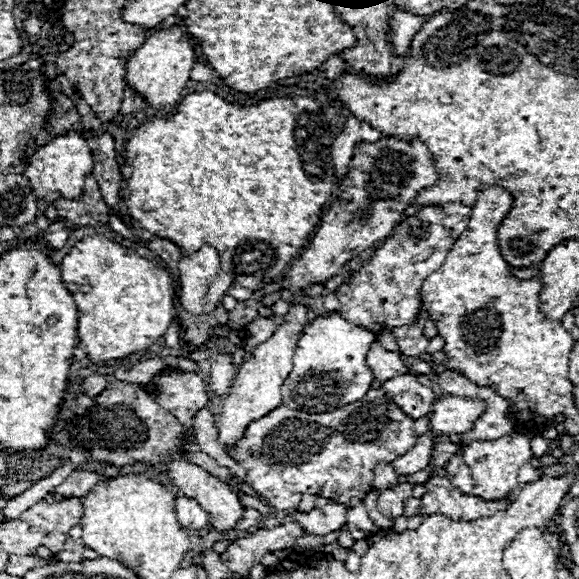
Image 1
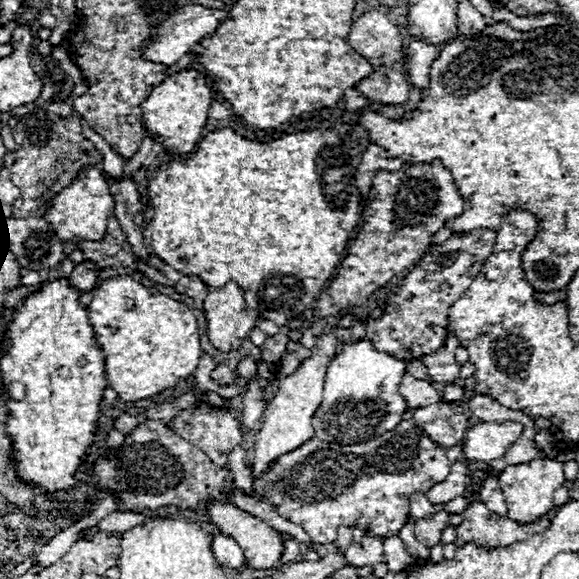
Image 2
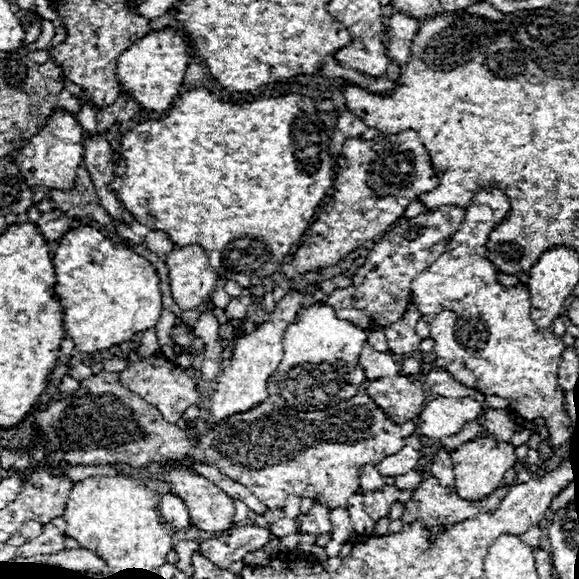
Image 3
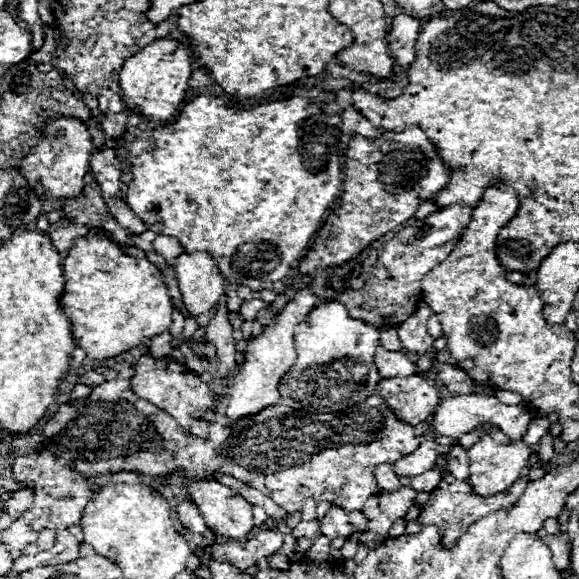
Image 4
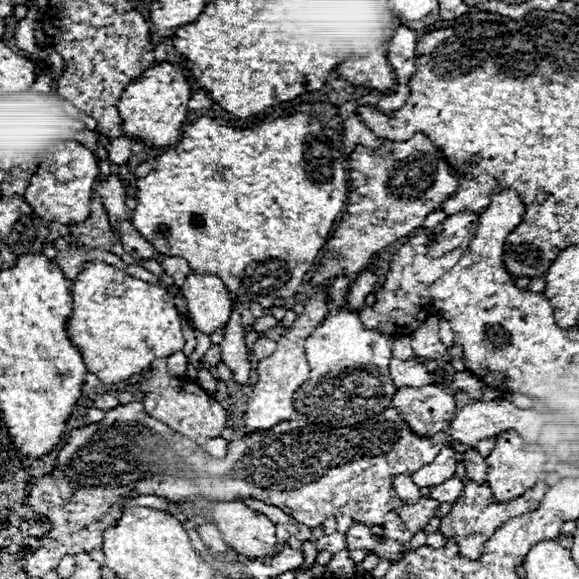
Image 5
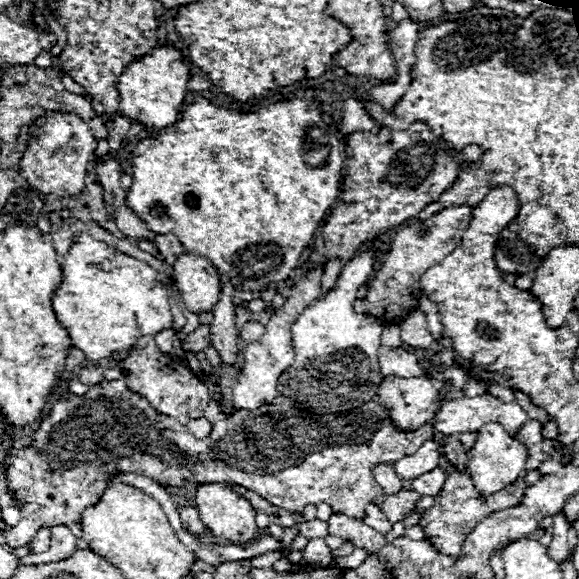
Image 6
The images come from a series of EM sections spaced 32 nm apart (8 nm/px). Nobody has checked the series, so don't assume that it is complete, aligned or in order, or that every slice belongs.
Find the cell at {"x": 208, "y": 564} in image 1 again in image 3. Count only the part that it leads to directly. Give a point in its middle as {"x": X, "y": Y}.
{"x": 204, "y": 570}

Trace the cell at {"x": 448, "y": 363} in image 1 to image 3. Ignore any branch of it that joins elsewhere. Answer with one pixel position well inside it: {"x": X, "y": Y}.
{"x": 483, "y": 335}

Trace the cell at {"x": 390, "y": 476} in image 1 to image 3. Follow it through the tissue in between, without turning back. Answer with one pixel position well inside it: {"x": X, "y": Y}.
{"x": 371, "y": 480}

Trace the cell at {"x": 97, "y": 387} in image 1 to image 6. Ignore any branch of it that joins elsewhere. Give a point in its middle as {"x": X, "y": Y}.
{"x": 89, "y": 376}

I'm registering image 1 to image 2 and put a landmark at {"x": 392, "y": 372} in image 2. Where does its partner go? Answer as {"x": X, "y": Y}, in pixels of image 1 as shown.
{"x": 363, "y": 342}

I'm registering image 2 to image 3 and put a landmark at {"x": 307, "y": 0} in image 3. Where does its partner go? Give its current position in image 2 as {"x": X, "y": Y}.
{"x": 324, "y": 33}

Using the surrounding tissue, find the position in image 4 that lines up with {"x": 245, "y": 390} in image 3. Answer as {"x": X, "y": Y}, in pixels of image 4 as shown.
{"x": 258, "y": 393}

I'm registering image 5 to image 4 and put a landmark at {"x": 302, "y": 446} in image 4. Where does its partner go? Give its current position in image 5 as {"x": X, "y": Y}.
{"x": 320, "y": 461}

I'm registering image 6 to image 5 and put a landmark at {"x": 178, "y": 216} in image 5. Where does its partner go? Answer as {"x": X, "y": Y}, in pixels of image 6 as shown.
{"x": 172, "y": 195}

